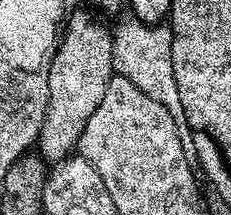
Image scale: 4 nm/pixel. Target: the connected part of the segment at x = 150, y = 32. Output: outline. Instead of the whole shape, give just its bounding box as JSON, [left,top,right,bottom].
[112,19,198,168]

